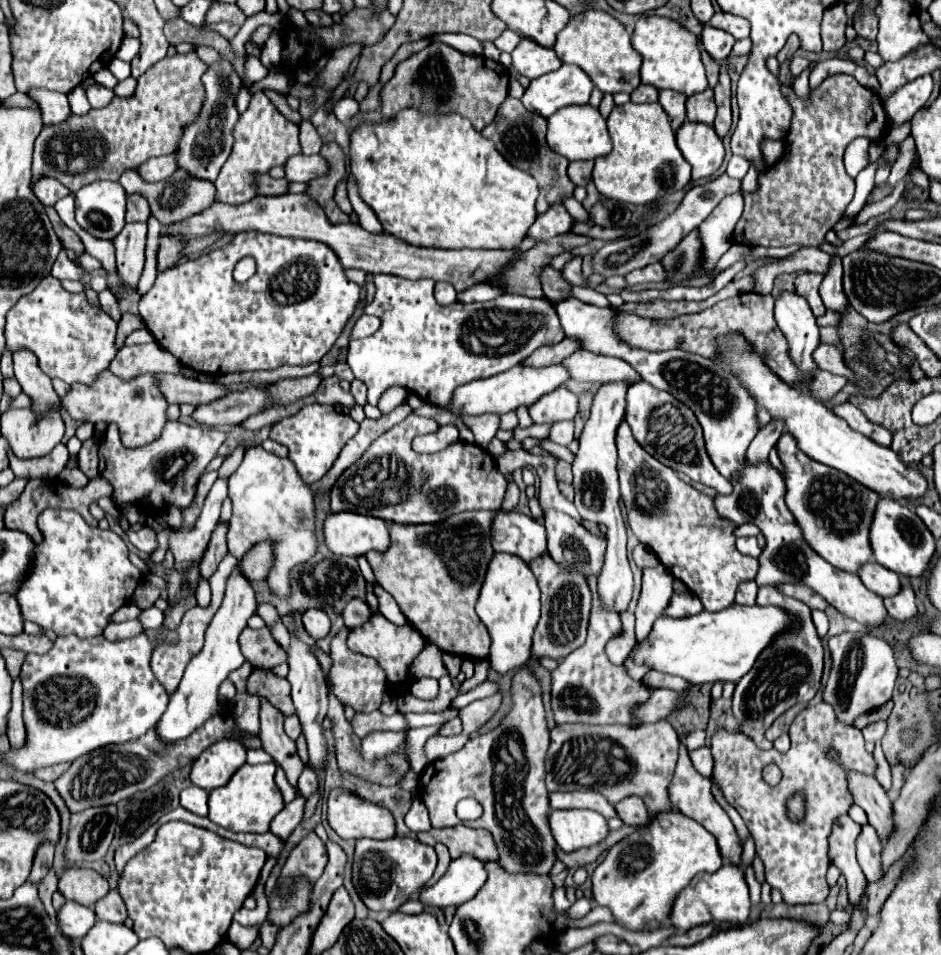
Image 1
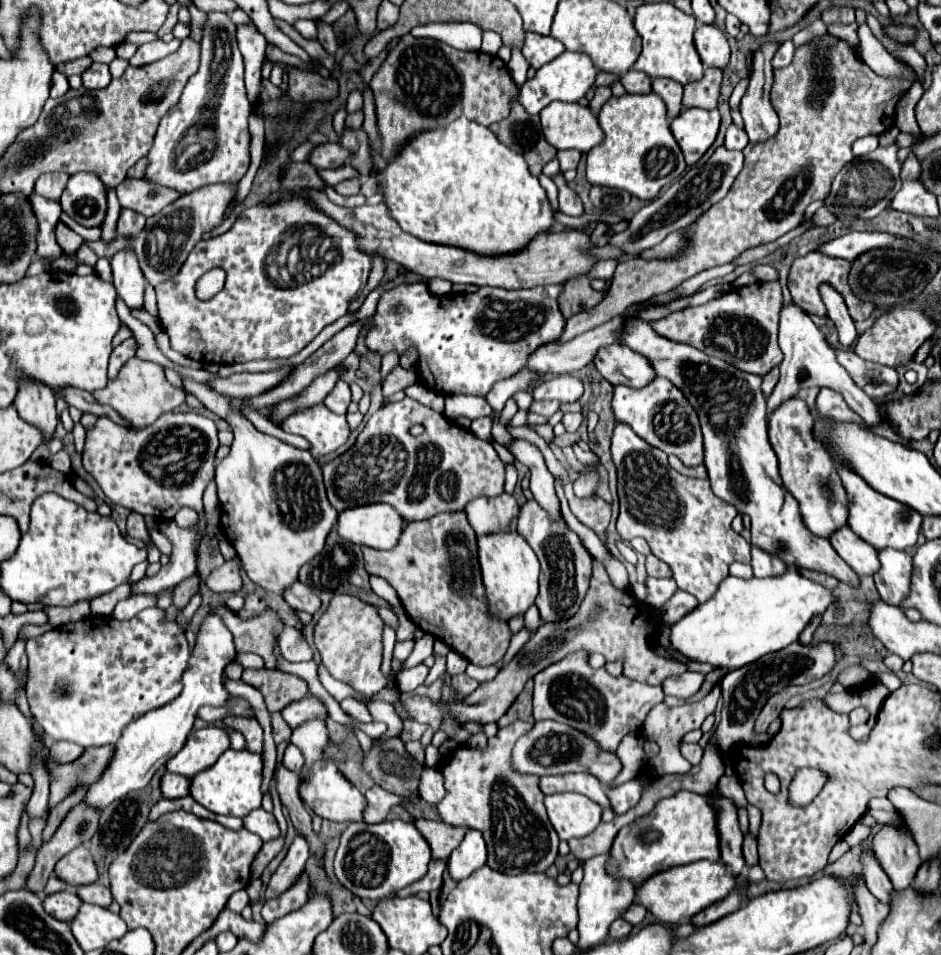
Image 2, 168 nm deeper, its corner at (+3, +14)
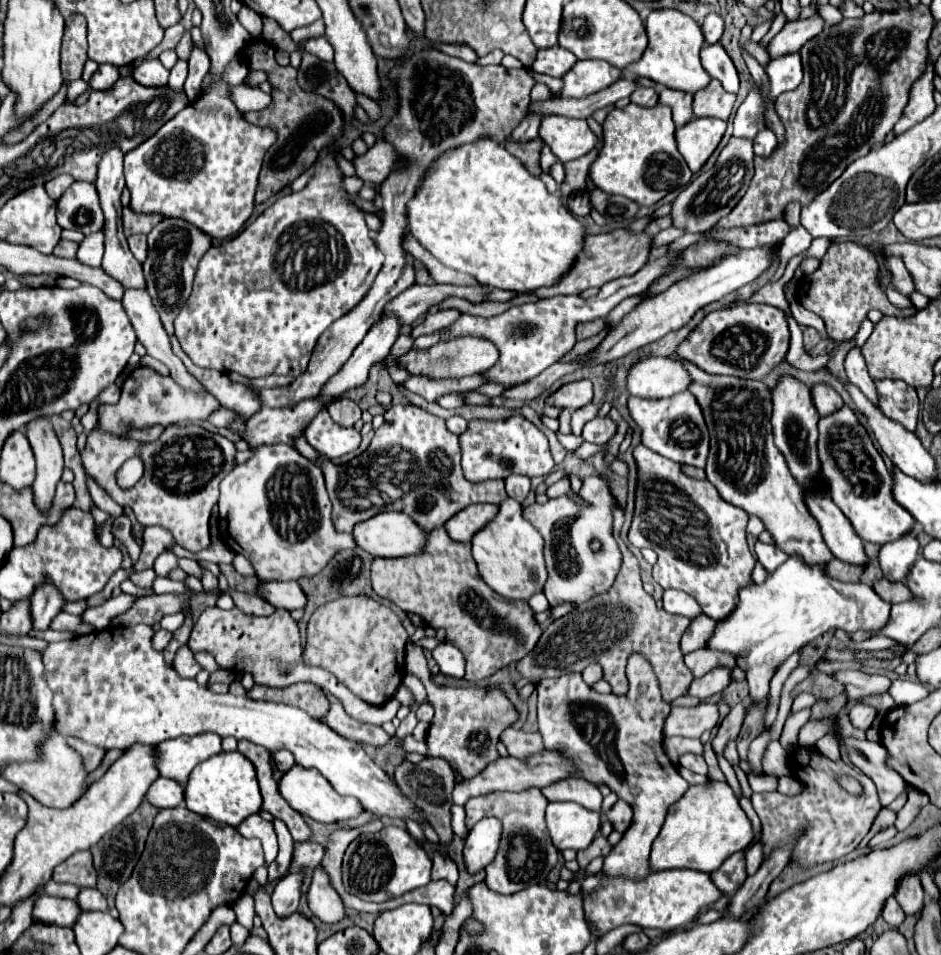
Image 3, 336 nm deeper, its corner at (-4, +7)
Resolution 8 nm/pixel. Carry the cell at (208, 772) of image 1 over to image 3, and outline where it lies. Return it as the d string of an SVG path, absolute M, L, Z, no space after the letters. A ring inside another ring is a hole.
M196 734L196 736L180 736L174 740L164 740L156 746L158 752L158 772L164 778L172 778L178 784L186 786L190 772L196 764L208 760L216 752L222 752L222 738L216 734Z

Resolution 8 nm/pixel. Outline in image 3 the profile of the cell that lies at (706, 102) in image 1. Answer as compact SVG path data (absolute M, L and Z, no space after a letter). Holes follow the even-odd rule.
M710 80L708 86L704 86L702 90L694 94L694 116L698 118L710 116L710 118L728 120L734 100L736 96L724 92L718 80Z

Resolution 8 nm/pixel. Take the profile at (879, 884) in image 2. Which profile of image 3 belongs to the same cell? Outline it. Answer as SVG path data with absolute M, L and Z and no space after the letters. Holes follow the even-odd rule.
M894 896L886 902L886 906L884 906L884 910L882 910L882 918L890 924L890 928L898 928L898 926L902 924L902 920L906 918L906 914L902 912L902 908L900 908L900 904L896 902Z

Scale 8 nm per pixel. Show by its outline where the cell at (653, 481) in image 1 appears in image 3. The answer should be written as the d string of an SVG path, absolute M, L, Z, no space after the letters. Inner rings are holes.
M644 444L636 446L634 458L638 464L638 492L636 492L636 510L632 528L628 532L628 540L636 548L652 548L658 554L658 562L654 564L654 580L664 588L674 588L690 594L702 608L702 612L712 618L714 622L728 616L732 608L736 608L738 590L754 584L752 570L754 570L754 556L746 544L746 524L748 514L742 508L736 508L724 502L716 488L708 480L696 480L684 474L682 464L672 462L648 448Z

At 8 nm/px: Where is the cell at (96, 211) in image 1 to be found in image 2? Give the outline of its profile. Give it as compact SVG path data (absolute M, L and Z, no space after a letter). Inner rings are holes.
M97 173L71 175L67 189L61 195L61 207L77 223L97 227L105 219L105 183Z

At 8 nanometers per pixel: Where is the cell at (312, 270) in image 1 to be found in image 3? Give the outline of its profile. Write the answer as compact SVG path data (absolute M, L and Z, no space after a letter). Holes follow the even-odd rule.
M328 150L326 154L322 154L318 158L318 162L314 164L314 174L310 178L310 182L306 184L304 190L300 192L294 192L294 194L288 194L284 198L278 198L270 208L264 210L264 214L260 214L250 226L246 226L236 238L232 240L226 240L218 246L212 246L204 258L200 260L200 266L198 266L198 272L196 272L196 278L194 278L194 290L192 290L192 296L190 300L186 302L186 306L182 308L180 316L176 318L174 322L174 328L176 328L176 338L182 346L182 350L190 356L190 360L200 366L200 368L210 368L210 370L220 370L224 374L228 372L236 372L240 376L246 376L246 378L260 378L260 376L270 376L270 374L290 374L290 376L300 376L304 372L304 368L308 366L308 360L310 360L310 354L316 346L316 340L320 338L320 334L338 318L342 318L346 312L350 312L352 308L356 306L368 292L370 284L374 282L380 266L382 266L385 260L384 255L378 250L376 244L372 242L370 238L370 230L364 222L364 212L346 198L346 190L344 190L344 184L342 184L342 170L338 168L338 162L336 162L336 152Z

